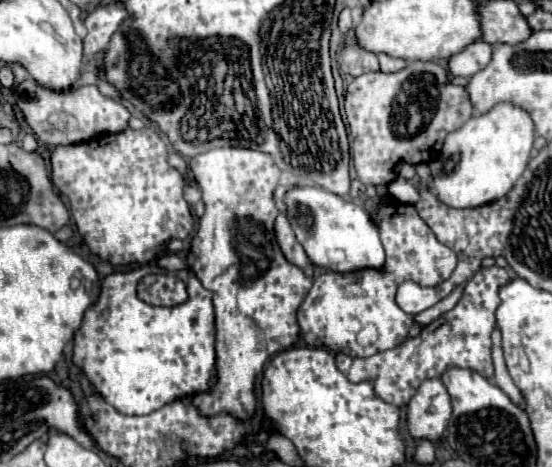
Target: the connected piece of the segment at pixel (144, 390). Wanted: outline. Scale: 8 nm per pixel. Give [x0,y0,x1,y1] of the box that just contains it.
[72,264,216,414]

